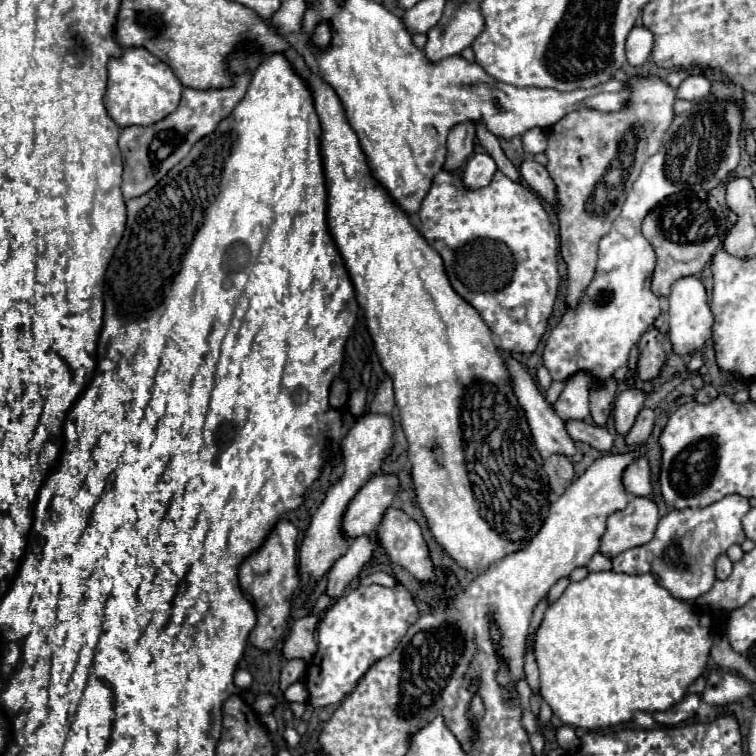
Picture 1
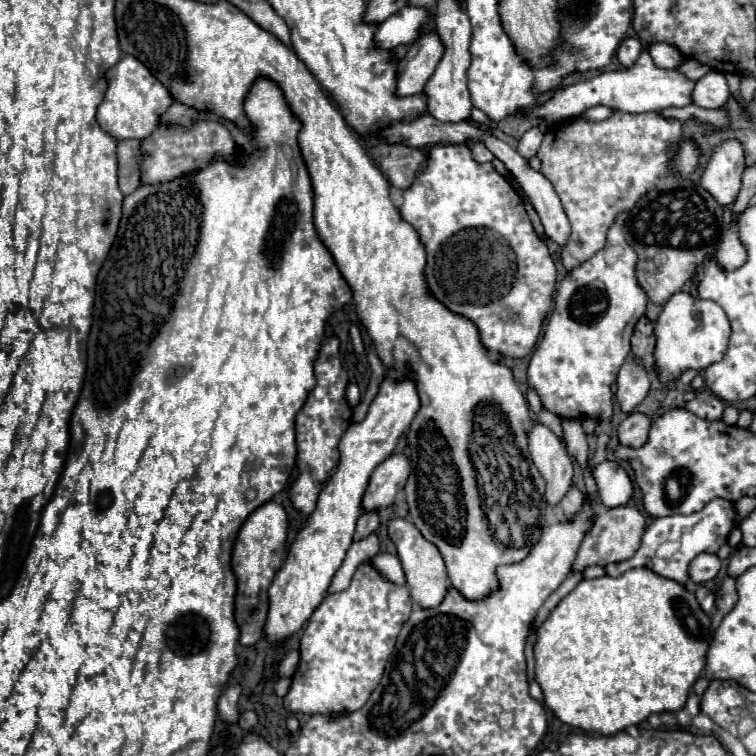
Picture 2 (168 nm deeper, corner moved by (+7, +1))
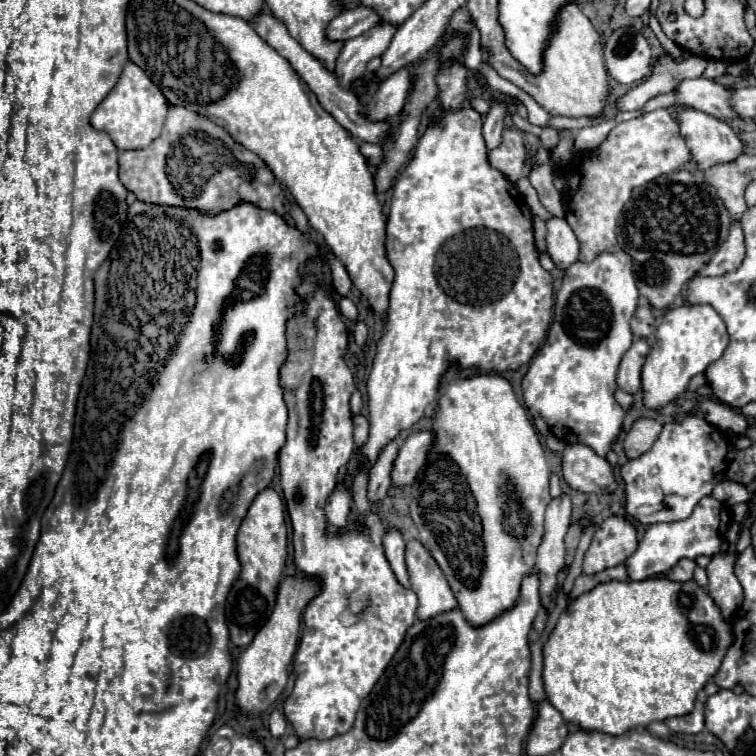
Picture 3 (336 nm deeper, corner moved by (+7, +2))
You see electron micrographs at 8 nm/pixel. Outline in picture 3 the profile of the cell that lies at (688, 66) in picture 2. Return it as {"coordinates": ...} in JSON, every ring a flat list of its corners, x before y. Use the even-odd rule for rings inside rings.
{"coordinates":[[708,61,704,77,706,79,716,79,716,77,722,77,724,73,726,73,726,65,722,61]]}

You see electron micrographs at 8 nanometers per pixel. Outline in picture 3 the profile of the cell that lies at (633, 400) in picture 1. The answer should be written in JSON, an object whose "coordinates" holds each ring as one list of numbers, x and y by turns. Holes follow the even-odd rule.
{"coordinates":[[634,339,632,347,624,353,622,361,620,361,620,369,618,369,618,377,616,383,622,391,634,395,640,391,642,387,642,367,646,361,646,355,650,351,650,345,646,339]]}

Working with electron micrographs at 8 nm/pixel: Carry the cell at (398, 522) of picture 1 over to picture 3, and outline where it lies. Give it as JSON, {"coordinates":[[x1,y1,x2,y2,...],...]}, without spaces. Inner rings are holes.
{"coordinates":[[416,539,406,541,406,567,412,589,418,595,418,619,434,617,436,613,444,613,458,605,442,569]]}

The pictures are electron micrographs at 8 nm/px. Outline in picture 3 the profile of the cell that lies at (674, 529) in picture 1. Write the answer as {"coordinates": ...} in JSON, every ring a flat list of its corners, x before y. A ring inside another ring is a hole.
{"coordinates":[[704,497,688,519,672,523,654,523,646,529,636,553,626,559,626,571,632,581,648,579,650,575,662,575,670,571,680,559,696,559,700,555,716,555,720,551,726,525,730,521,730,509,714,497]]}

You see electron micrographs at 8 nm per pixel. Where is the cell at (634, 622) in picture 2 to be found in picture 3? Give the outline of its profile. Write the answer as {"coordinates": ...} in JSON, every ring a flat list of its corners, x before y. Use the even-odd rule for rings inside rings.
{"coordinates":[[652,577,652,579,644,579,644,581,608,581,608,583,596,585,588,593,582,593,572,603,568,603,568,607,562,611,556,627,550,631,548,641,542,647,542,655,544,655,542,681,544,681,548,701,560,711,564,721,574,723,582,729,590,729,590,731,600,731,600,733,608,733,608,735,622,735,628,729,646,727,652,721,664,721,668,717,680,717,680,715,690,713,694,707,694,699,696,699,698,689,702,689,706,685,706,681,718,671,728,645,732,645,730,625,722,619,720,609,716,607,716,603,708,595,708,591,698,587,694,581,678,583,678,581,670,581,670,579,662,579,662,577]]}

